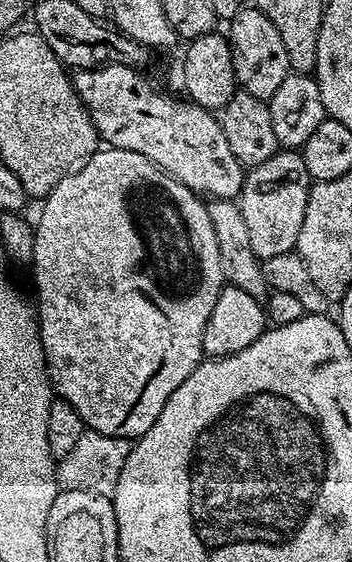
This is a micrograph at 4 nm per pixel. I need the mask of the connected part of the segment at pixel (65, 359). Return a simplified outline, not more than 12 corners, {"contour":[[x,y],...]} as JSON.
{"contour":[[121,147],[43,200],[44,365],[135,441],[226,286],[205,200]]}

